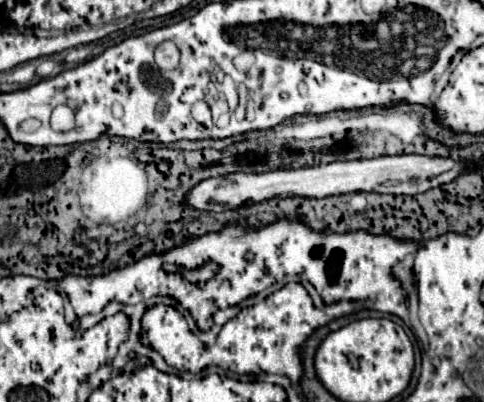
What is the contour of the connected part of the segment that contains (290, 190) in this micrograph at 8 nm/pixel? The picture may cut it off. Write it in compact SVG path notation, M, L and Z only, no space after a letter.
M419 154L405 156L381 156L371 160L331 162L321 166L305 166L299 170L271 170L263 174L235 172L219 178L207 178L199 182L187 196L187 204L197 210L223 212L239 208L241 204L253 204L273 198L329 198L351 192L381 192L381 194L419 194L441 184L455 180L467 168L455 158L427 158Z

